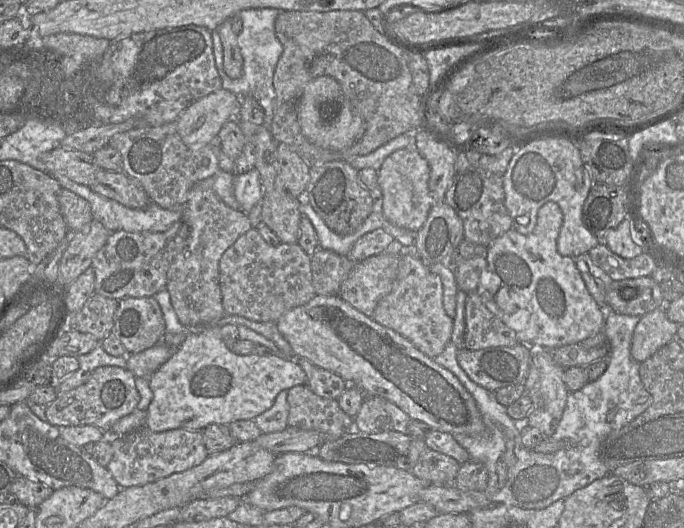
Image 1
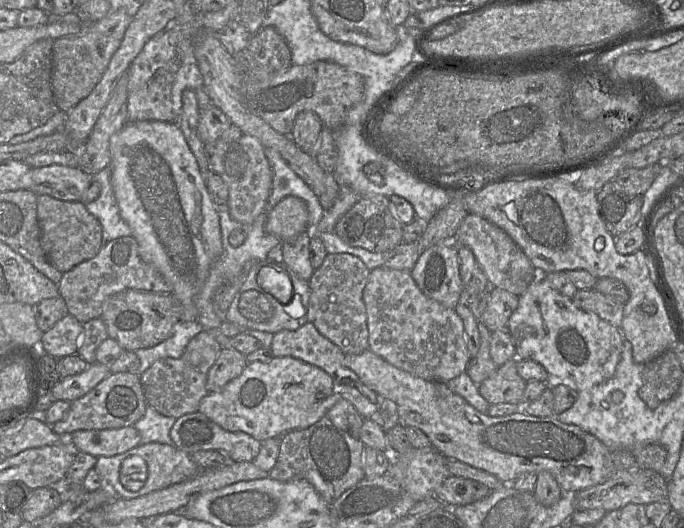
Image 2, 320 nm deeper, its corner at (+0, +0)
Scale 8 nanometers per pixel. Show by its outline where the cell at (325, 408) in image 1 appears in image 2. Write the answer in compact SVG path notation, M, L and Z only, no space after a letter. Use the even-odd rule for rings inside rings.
M327 416L305 428L281 437L280 452L269 477L281 482L306 480L329 504L364 477L364 448L361 439L336 427Z

